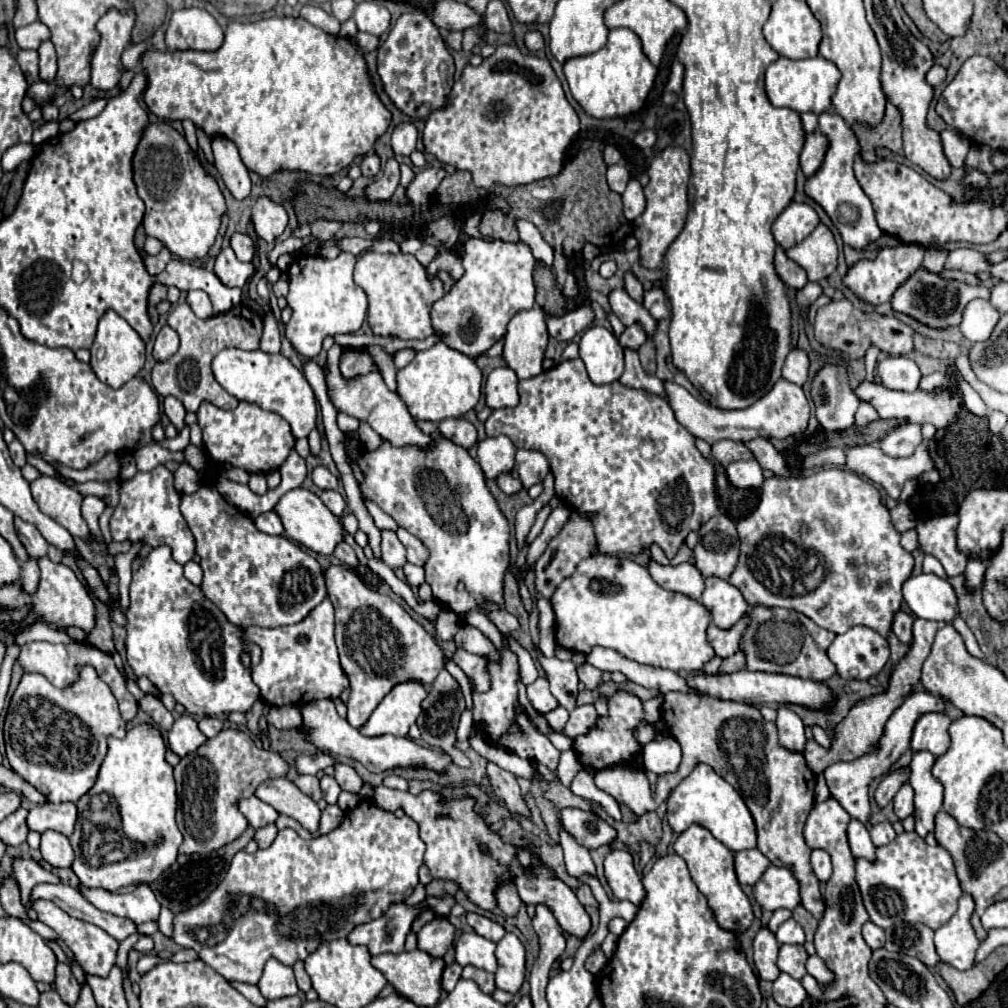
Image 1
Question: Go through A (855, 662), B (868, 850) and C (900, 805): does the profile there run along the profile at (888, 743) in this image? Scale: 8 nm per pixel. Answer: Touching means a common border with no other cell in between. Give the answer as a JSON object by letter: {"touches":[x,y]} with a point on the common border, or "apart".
{"A":"apart","B":{"touches":[858,819]},"C":"apart"}

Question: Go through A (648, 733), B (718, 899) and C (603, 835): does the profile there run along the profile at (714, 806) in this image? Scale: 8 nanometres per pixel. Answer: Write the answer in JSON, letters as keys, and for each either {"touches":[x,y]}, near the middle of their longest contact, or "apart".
{"A":"apart","B":{"touches":[710,833]},"C":"apart"}

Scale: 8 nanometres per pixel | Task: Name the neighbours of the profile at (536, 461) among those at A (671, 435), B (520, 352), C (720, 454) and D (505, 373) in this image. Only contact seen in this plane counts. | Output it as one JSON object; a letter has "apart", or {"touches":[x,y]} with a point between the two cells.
{"A":{"touches":[540,453]},"B":"apart","C":"apart","D":"apart"}

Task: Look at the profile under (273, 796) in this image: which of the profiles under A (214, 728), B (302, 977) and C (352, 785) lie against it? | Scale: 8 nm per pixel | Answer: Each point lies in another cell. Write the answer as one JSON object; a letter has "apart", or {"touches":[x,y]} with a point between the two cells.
{"A":"apart","B":"apart","C":"apart"}

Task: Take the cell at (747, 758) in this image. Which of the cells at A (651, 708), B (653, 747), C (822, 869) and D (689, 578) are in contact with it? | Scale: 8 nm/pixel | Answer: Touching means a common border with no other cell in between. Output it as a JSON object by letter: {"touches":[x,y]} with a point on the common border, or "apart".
{"A":{"touches":[660,709]},"B":{"touches":[680,751]},"C":{"touches":[812,867]},"D":"apart"}

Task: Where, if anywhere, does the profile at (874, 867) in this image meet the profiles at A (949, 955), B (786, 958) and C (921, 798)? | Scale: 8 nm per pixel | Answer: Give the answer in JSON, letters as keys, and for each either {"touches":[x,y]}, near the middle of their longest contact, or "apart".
{"A":{"touches":[951,915]},"B":"apart","C":{"touches":[918,834]}}

